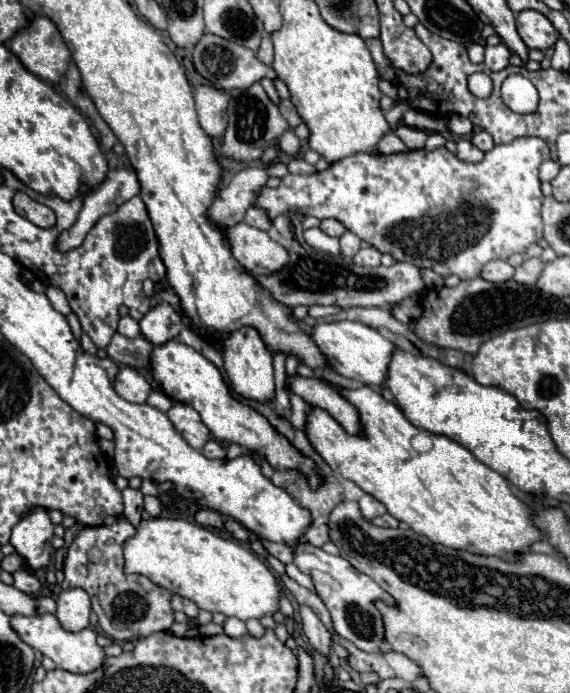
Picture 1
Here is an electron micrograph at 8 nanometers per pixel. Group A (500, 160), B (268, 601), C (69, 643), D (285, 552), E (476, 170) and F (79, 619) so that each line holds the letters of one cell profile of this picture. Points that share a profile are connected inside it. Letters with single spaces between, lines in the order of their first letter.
A E
B
C
D
F

